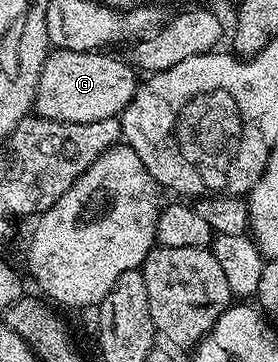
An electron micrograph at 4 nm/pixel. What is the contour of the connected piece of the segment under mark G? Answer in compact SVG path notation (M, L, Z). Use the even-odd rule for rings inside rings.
M50 50L37 86L36 114L43 119L68 123L118 118L135 97L139 75L124 58L116 59L109 54L113 53Z

